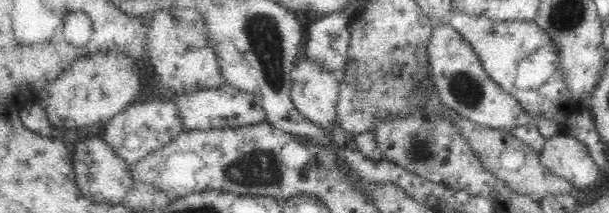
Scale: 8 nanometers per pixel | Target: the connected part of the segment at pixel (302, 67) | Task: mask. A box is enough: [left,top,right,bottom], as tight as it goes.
[290,58,340,132]

